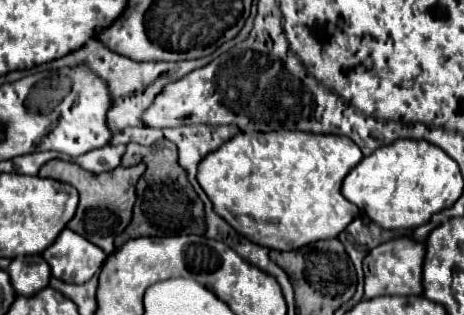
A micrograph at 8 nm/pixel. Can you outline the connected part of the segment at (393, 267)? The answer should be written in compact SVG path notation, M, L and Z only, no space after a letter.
M399 237L379 247L371 249L363 259L365 271L365 299L381 297L381 295L421 295L421 267L423 267L425 247L409 237Z

